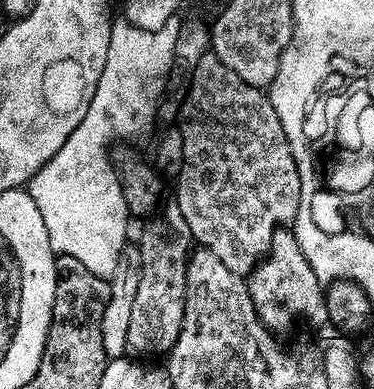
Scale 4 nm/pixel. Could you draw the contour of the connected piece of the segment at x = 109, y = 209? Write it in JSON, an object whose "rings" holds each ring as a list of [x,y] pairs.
{"rings":[[[181,17],[170,18],[159,30],[141,30],[125,20],[115,21],[110,28],[108,44],[108,60],[104,63],[104,72],[100,72],[100,84],[96,84],[96,92],[88,104],[88,112],[84,120],[68,136],[64,148],[36,172],[28,183],[28,193],[36,200],[36,208],[40,208],[40,216],[44,216],[44,228],[48,228],[48,240],[55,255],[67,254],[76,256],[88,272],[96,272],[96,276],[111,279],[116,270],[117,258],[128,245],[126,225],[132,221],[129,208],[126,207],[122,179],[113,161],[109,162],[110,145],[113,142],[130,142],[150,130],[157,119],[157,104],[165,92],[165,82],[173,64],[176,52],[178,33],[183,28]]]}

